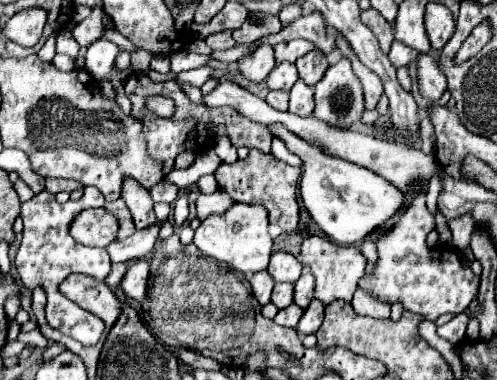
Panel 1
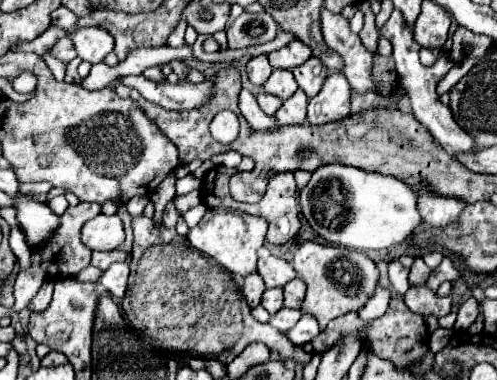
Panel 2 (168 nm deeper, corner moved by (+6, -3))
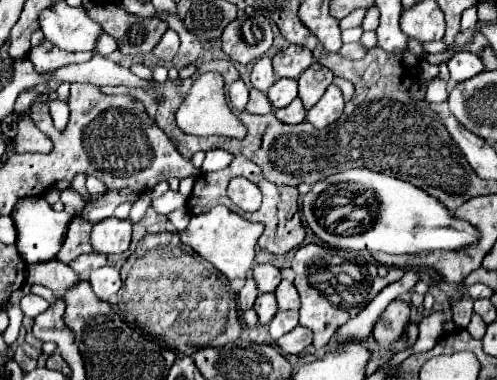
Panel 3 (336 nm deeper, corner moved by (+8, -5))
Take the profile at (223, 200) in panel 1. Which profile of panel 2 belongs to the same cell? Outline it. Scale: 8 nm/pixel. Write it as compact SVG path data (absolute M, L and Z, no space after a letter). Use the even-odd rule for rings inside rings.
M190 191L190 193L186 193L186 195L176 195L172 201L174 201L174 207L176 207L180 213L186 213L186 211L192 209L194 205L200 205L200 203L202 203L200 193L196 193L196 191Z

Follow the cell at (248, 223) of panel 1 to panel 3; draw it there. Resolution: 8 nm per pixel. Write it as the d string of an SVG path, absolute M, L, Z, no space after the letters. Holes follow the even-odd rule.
M218 205L210 209L204 215L194 215L188 223L188 227L180 233L180 239L184 245L190 245L198 255L202 255L206 261L210 261L218 271L222 271L228 279L246 279L246 275L252 269L254 261L254 249L258 243L258 237L262 235L264 225L246 221L238 213L230 211L224 205Z

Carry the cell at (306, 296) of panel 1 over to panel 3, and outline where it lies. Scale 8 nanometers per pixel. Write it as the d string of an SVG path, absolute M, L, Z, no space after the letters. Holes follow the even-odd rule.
M282 279L282 283L278 285L276 289L276 299L278 299L278 307L284 311L284 309L298 309L300 307L300 295L296 291L296 287Z

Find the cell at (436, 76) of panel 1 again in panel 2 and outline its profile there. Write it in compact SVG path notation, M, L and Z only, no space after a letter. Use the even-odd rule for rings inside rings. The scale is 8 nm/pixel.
M394 9L394 11L392 11L388 23L380 29L380 35L384 35L384 37L392 43L392 47L394 47L392 57L394 57L394 61L396 61L398 81L400 81L400 87L402 87L402 89L408 93L408 97L410 97L412 111L414 111L416 119L418 119L424 127L428 127L430 133L434 135L434 139L436 139L436 141L438 141L446 151L450 151L452 155L474 151L474 149L476 149L474 139L472 139L472 137L470 137L470 135L468 135L468 133L466 133L466 131L464 131L464 129L454 121L450 107L444 105L444 103L438 99L438 93L436 93L436 81L438 81L440 77L444 77L444 75L454 67L450 55L444 53L444 55L436 61L436 65L432 65L432 67L424 67L424 65L418 61L420 45L414 41L414 37L412 37L412 29L410 29L408 23L404 21L400 9Z

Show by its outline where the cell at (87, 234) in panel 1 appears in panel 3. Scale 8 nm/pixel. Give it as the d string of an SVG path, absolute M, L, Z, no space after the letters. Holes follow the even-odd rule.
M108 217L104 221L98 221L90 233L92 249L96 253L104 253L104 255L124 253L130 247L130 237L132 237L130 219L122 221L116 217Z

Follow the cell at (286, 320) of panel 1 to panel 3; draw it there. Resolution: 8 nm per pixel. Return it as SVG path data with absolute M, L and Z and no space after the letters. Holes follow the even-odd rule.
M278 311L270 321L270 337L276 341L284 333L292 331L298 325L298 311Z

